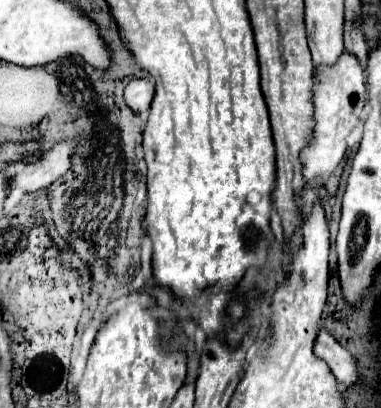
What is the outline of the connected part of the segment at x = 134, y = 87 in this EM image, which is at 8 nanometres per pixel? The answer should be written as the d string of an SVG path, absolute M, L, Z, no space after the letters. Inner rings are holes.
M132 80L126 86L124 102L134 114L142 114L150 110L154 94L156 94L156 88L152 80Z

